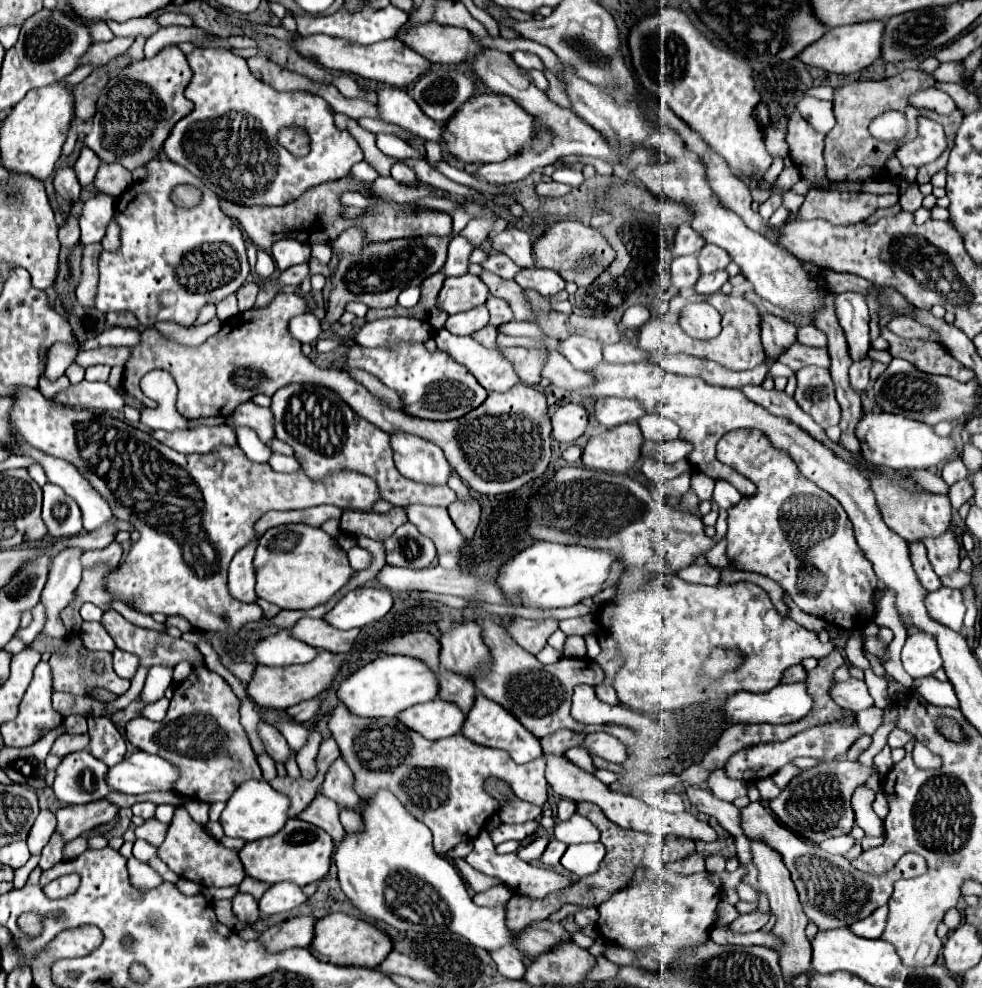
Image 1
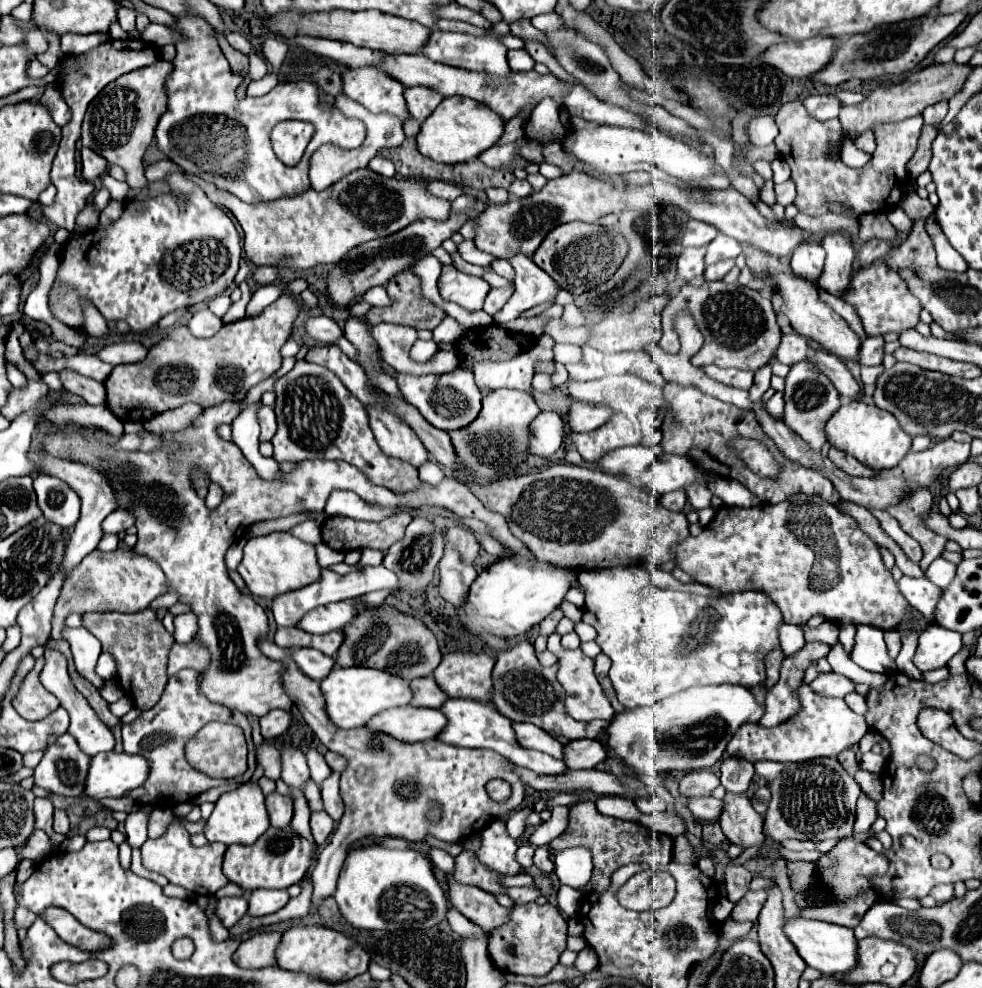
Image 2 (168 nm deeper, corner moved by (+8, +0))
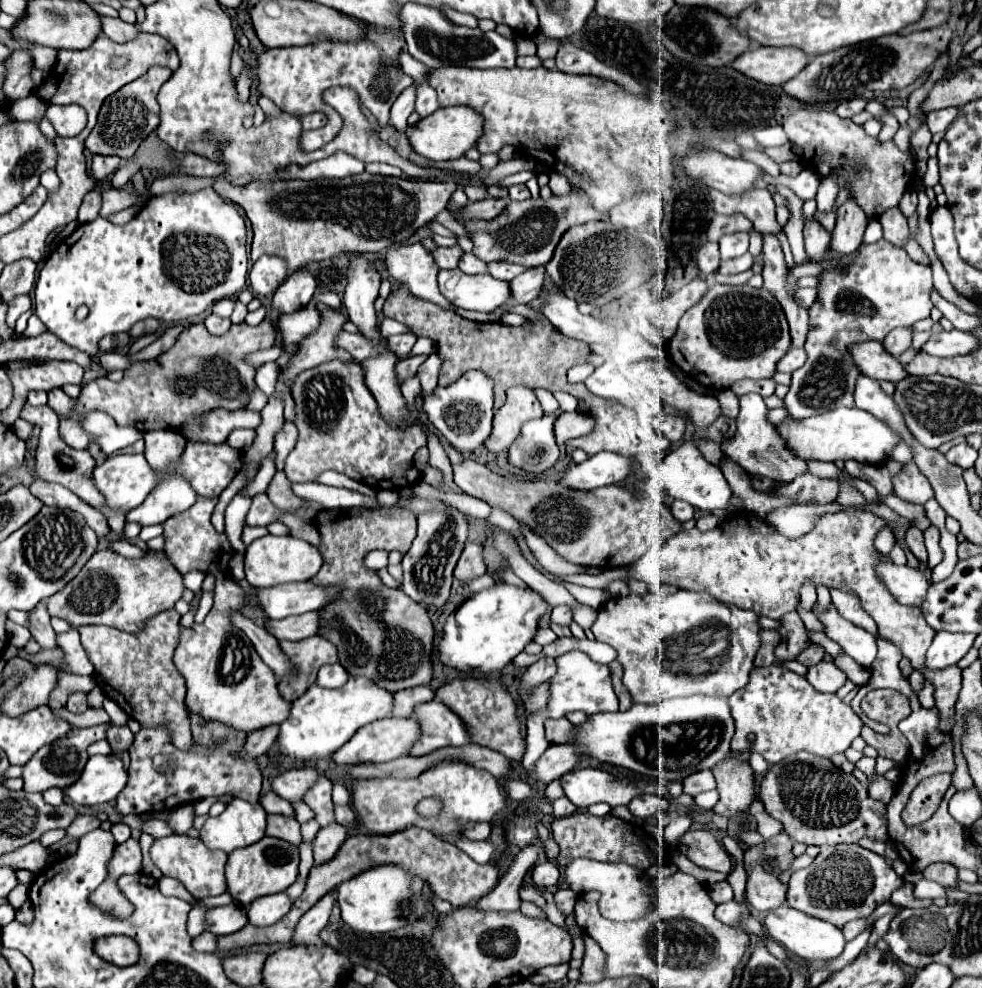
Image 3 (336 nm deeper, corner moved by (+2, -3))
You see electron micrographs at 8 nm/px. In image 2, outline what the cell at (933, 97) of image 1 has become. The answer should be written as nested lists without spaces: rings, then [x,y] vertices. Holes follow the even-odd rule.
[[[942,100],[942,102],[936,102],[936,104],[928,106],[922,116],[924,116],[926,124],[940,124],[942,118],[946,116],[946,112],[948,112],[948,102]]]

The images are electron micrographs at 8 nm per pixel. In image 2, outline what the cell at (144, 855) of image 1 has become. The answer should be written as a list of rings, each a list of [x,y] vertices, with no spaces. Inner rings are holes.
[[[136,810],[132,814],[128,814],[126,818],[126,842],[132,848],[140,848],[146,842],[146,822],[148,822],[148,814],[142,810]]]

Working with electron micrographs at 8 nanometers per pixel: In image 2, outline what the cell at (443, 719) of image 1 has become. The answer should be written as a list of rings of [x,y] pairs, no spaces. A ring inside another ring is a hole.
[[[408,704],[376,714],[368,726],[402,742],[420,742],[436,738],[444,730],[446,722],[448,718],[436,708],[414,708]]]

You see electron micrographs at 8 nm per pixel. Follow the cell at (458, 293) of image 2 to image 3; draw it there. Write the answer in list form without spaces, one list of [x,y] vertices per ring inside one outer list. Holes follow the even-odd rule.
[[[460,269],[438,271],[440,293],[454,305],[490,313],[510,299],[510,283],[492,275],[466,275]]]

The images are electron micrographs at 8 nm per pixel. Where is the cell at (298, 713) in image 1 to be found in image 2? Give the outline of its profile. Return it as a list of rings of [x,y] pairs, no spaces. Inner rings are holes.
[[[272,710],[260,718],[262,736],[266,740],[274,740],[282,736],[292,724],[292,712],[290,710]]]

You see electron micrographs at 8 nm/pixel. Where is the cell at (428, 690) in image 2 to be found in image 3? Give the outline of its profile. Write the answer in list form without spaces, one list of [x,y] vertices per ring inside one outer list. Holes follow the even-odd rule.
[[[426,685],[422,687],[414,687],[414,689],[404,689],[394,693],[394,709],[392,709],[392,717],[410,717],[414,707],[426,701],[434,699],[434,691]]]

